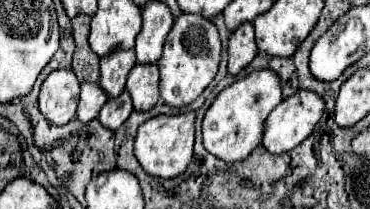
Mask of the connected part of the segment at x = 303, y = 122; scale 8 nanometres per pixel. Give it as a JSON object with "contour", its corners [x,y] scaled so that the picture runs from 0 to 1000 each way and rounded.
{"contour":[[[803,431],[727,545],[711,632],[711,699],[732,737],[765,737],[808,699],[873,545],[873,469],[841,431]]]}

